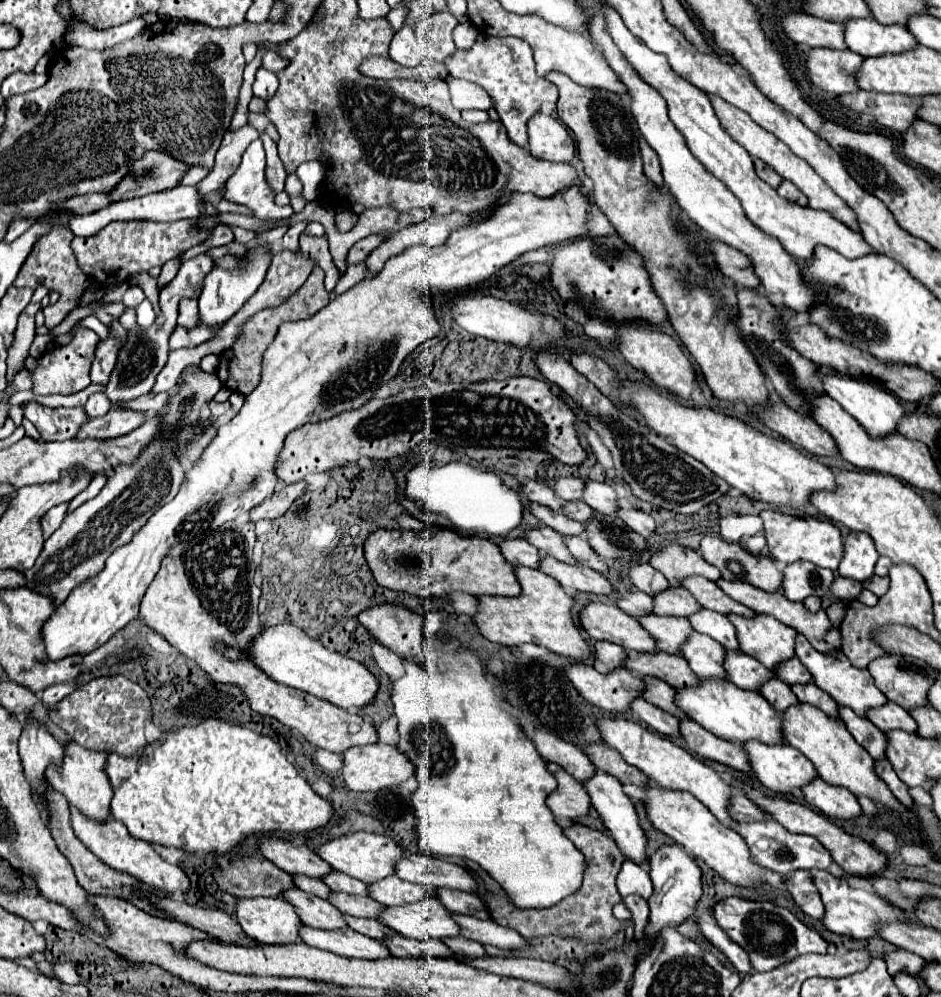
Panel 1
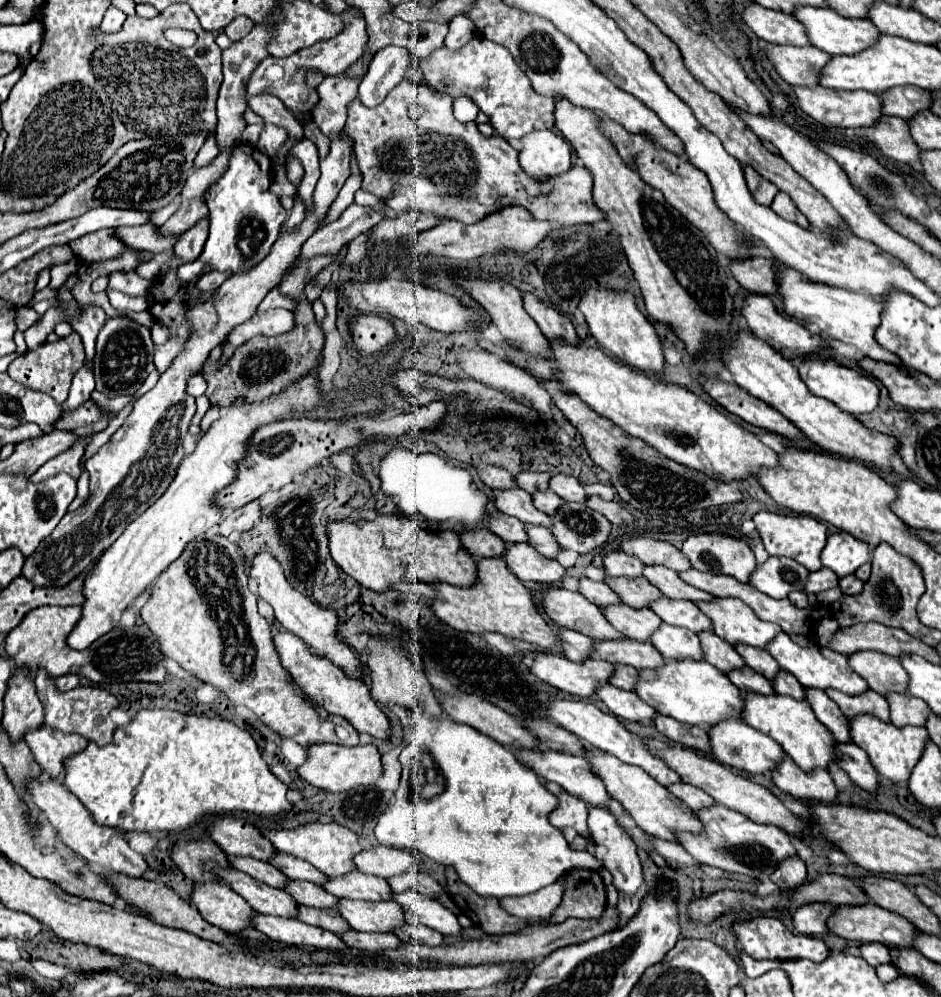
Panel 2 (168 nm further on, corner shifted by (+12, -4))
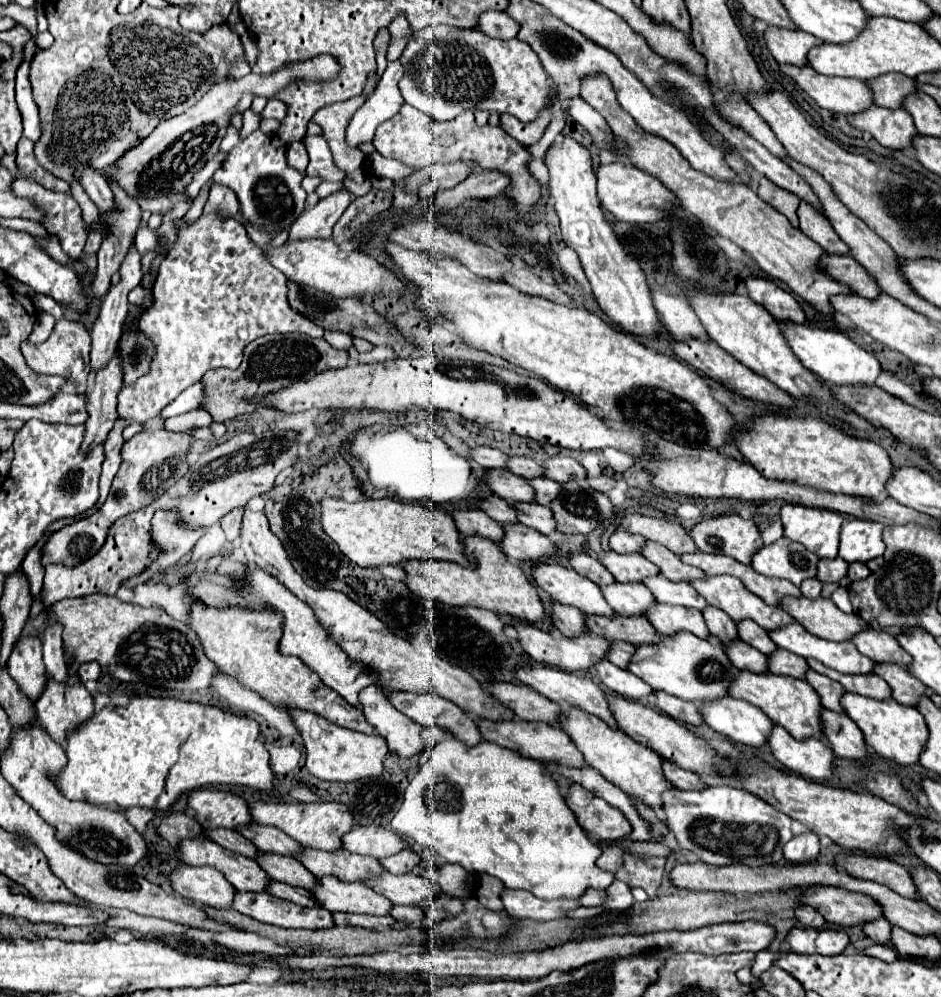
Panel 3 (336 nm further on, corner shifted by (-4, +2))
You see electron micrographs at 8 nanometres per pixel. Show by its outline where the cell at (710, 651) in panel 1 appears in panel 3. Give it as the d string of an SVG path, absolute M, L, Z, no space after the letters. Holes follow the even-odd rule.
M654 603L648 609L648 621L654 625L654 629L660 635L674 635L676 631L682 631L682 629L694 633L700 639L706 639L710 635L704 623L704 617L698 609Z

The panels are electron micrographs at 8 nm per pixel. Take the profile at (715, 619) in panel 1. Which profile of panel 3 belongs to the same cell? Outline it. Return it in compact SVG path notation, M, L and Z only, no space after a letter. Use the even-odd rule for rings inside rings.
M652 575L644 579L644 585L652 591L656 601L668 603L668 605L684 605L684 607L694 607L694 609L704 609L704 597L694 591L690 583L676 583L666 579L664 575Z

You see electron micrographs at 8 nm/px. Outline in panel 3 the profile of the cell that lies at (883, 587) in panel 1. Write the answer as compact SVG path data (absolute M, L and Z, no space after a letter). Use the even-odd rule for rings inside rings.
M850 563L848 565L848 577L850 581L858 581L858 579L866 579L870 575L870 569L864 563Z

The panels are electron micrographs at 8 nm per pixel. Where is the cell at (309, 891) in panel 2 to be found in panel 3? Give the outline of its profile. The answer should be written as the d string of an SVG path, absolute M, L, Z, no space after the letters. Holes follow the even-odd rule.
M258 851L254 861L274 881L282 881L282 883L288 883L288 885L294 885L294 887L304 887L304 889L310 889L310 887L316 885L316 877L302 863L298 863L294 857Z

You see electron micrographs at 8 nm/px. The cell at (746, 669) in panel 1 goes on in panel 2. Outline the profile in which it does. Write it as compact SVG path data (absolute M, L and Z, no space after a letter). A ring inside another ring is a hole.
M700 633L698 637L702 643L704 659L710 665L714 665L718 671L722 671L724 675L730 673L732 669L746 667L742 655L736 653L736 649L732 645L728 645L726 641L720 641L720 637L716 637L714 633Z

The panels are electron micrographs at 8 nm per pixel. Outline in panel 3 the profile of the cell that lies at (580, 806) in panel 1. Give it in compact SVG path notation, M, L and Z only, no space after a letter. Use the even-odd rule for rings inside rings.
M576 783L570 787L566 803L574 811L578 825L592 835L592 841L620 839L632 831L630 821L620 809L608 805L604 799L592 795Z

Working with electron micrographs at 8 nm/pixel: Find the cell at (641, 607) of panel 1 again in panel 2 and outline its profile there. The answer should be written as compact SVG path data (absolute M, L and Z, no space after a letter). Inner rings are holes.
M586 577L580 579L580 593L582 593L588 601L592 601L594 605L598 605L598 607L610 607L610 605L620 603L620 597L616 595L616 591L612 591L612 589L610 589L608 585L604 585L604 583L596 583L596 581L586 579Z

